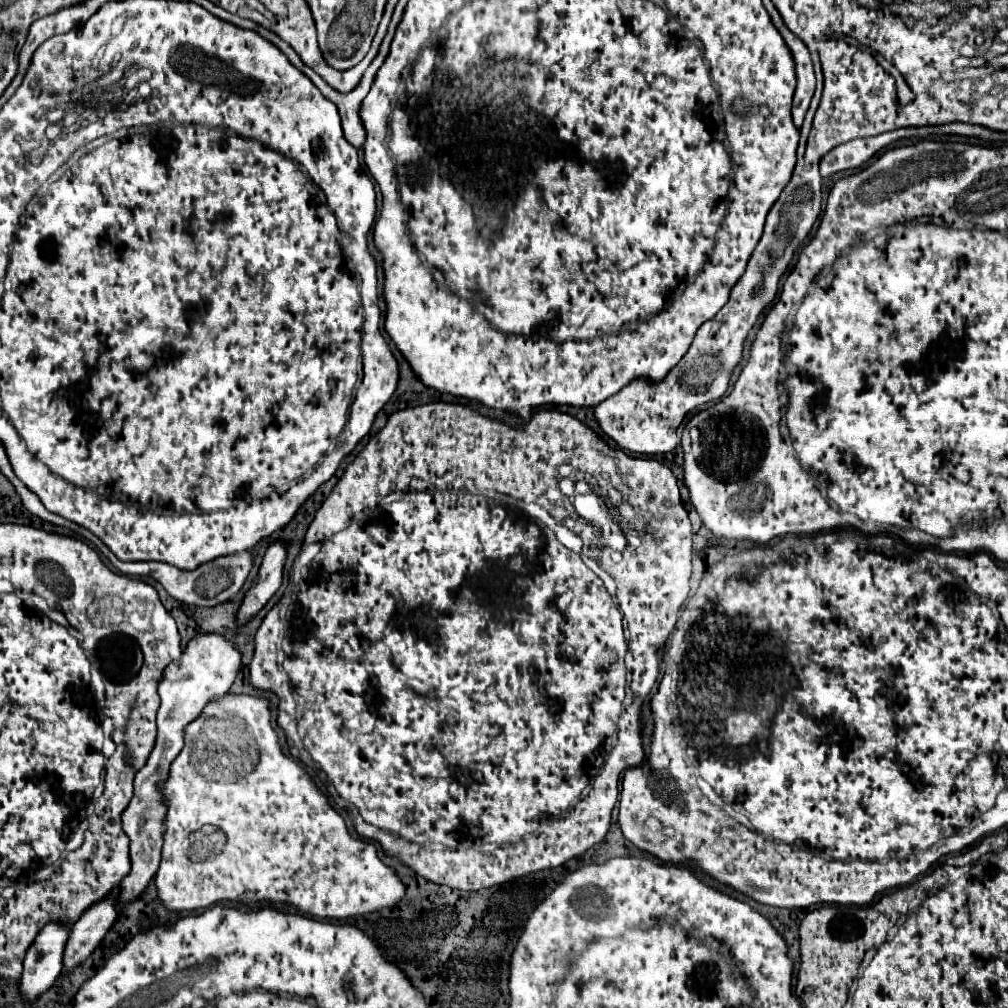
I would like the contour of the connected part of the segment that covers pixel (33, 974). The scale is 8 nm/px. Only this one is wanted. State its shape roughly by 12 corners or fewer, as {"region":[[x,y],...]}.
{"region":[[47,924],[27,950],[19,994],[35,1002],[57,980],[69,926]]}

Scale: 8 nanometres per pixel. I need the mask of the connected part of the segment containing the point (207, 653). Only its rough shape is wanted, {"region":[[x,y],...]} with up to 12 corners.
{"region":[[195,634],[159,682],[157,742],[123,810],[131,872],[123,904],[161,864],[165,806],[157,782],[183,728],[229,692],[241,652]]}

